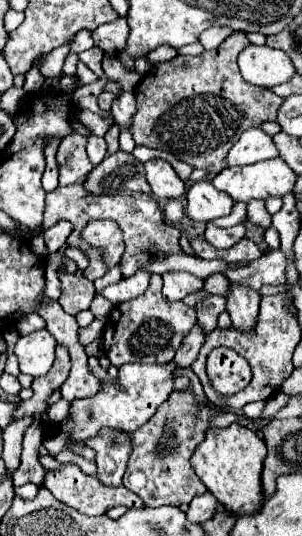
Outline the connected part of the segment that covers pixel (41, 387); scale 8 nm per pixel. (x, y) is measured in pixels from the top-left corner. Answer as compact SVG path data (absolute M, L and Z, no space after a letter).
M57 343L53 367L49 369L47 375L33 379L33 385L31 385L33 397L23 401L23 405L27 407L27 415L35 415L35 413L43 411L43 407L47 403L47 397L51 395L51 391L55 391L55 389L59 389L63 385L63 381L69 375L69 369L71 369L71 359L69 359L67 347Z

